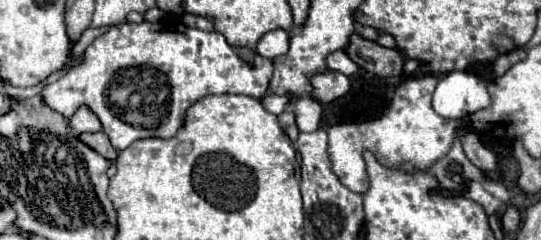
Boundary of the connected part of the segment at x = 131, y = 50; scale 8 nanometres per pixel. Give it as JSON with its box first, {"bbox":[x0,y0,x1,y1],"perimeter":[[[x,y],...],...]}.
{"bbox":[42,19,274,151],"perimeter":[[[164,19],[162,23],[122,23],[110,27],[104,35],[96,37],[84,51],[84,59],[80,65],[66,71],[56,83],[48,83],[42,89],[42,97],[46,105],[54,111],[72,117],[80,107],[88,107],[102,123],[104,133],[110,137],[112,145],[122,151],[136,139],[158,137],[170,139],[184,125],[186,111],[202,97],[214,93],[238,93],[248,97],[262,99],[268,91],[270,75],[274,73],[274,63],[264,59],[262,63],[246,63],[240,59],[226,39],[216,31],[200,31],[194,27],[186,27],[182,21]]]}

